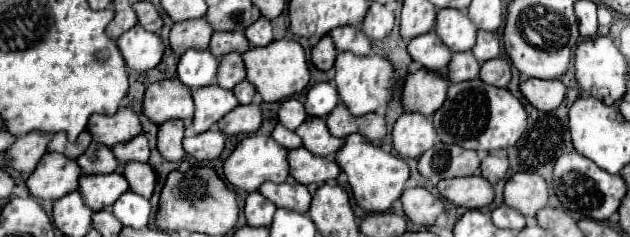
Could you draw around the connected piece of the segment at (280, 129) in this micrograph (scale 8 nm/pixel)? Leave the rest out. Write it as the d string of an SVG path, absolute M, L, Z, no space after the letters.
M276 125L276 129L274 129L274 133L272 133L272 137L282 145L282 147L286 147L288 151L290 149L298 149L298 147L302 147L302 139L294 133L294 131L288 131L284 125Z

